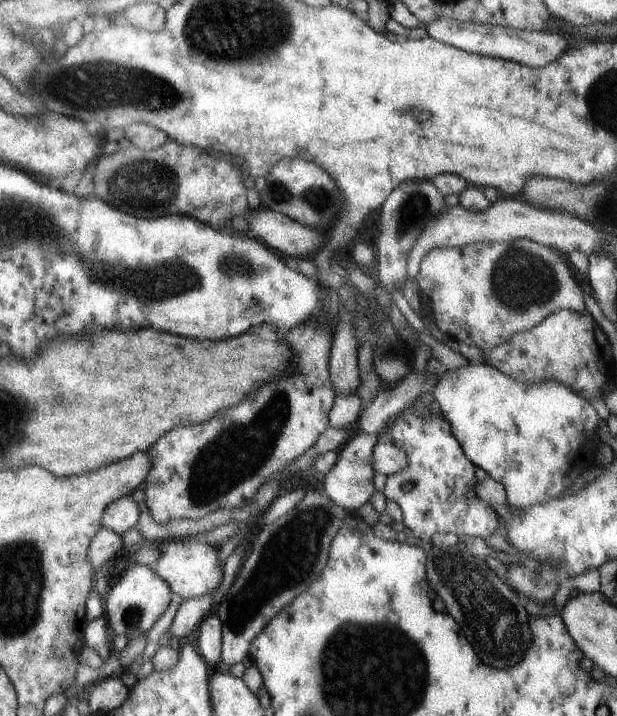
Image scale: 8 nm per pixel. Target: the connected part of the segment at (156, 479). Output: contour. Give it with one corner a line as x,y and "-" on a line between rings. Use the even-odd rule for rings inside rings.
308,321
283,332
295,360
295,370
290,375
255,389
242,404
226,409
212,420
199,425
176,427
159,438
147,452
153,467
142,486
146,506
156,522
166,524
176,518
198,520
218,508
236,508
246,498
252,498
258,486
269,480
272,474
312,448
318,436
328,428
328,413
335,397
329,375
333,334
334,328
328,321

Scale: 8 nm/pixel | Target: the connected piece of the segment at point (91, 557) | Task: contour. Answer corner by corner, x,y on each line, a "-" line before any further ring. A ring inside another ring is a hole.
101,526
88,547
87,557
94,571
106,567
113,562
123,551
122,535
106,530

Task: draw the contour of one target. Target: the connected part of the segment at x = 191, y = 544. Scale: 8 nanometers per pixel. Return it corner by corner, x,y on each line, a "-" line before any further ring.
183,538
164,540
159,548
159,557
154,563
154,572
168,584
172,594
182,599
195,599
210,591
214,592
223,581
223,565
218,566
218,547
206,542
186,541

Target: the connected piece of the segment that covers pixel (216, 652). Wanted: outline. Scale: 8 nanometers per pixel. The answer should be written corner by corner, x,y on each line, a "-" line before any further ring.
214,611
204,617
197,630
199,653
207,662
210,671
224,669
221,660
223,626

